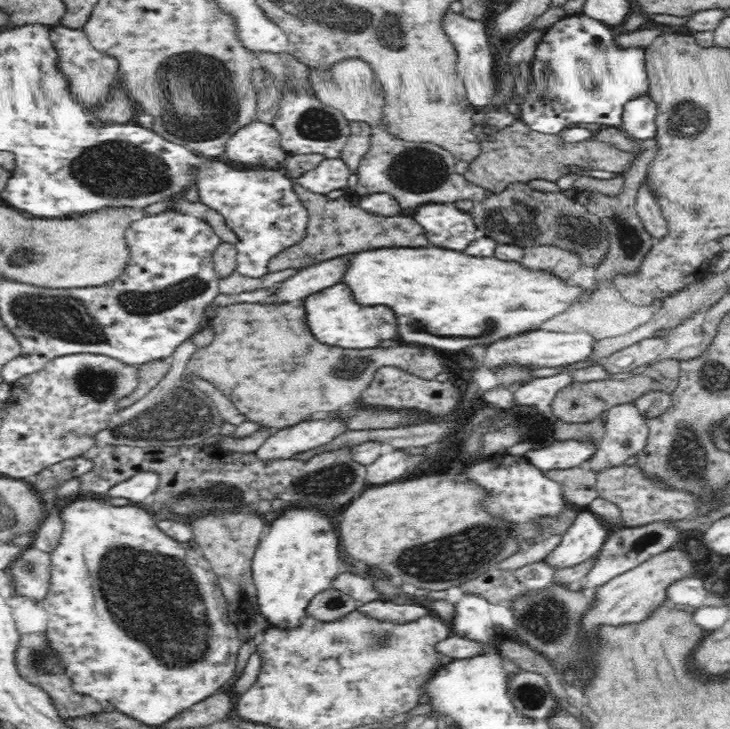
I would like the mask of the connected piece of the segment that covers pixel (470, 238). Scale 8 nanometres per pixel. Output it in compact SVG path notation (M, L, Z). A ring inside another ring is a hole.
M432 203L418 208L416 222L424 228L432 246L464 250L479 237L471 213L460 211L452 204Z

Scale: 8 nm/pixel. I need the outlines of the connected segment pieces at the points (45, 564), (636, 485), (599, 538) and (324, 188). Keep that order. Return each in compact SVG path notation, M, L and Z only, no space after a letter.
M33 545L24 548L13 560L9 574L18 595L27 596L34 602L43 602L50 586L50 552L42 552Z
M636 464L633 466L618 465L614 468L604 469L596 477L597 494L613 502L620 508L624 517L624 526L637 527L656 522L674 522L693 518L700 508L694 495L680 490L664 489L662 483L650 481Z
M580 512L578 518L576 518L576 522L572 523L572 526L569 526L568 530L564 532L562 542L542 561L555 570L582 564L585 560L597 556L610 532L611 531L603 524L603 522L592 512Z
M325 158L316 168L304 172L296 180L306 190L325 195L332 190L348 188L350 175L351 170L341 158Z

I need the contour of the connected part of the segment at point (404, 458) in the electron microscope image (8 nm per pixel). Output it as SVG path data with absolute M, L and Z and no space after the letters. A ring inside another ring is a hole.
M424 447L396 449L392 453L381 454L366 467L365 479L370 484L388 484L400 476L407 476L406 472L411 472L420 464L424 456L428 456L428 450Z

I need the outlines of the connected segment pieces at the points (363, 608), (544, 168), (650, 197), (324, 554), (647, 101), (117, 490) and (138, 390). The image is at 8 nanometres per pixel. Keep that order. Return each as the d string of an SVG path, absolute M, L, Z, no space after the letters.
M374 601L360 604L358 611L364 615L379 621L392 621L392 623L409 623L420 617L430 614L429 610L422 605L400 605L396 603Z
M474 108L472 123L482 124L484 131L491 133L493 141L480 141L481 153L468 165L468 170L463 175L466 180L487 191L500 192L507 184L527 183L536 178L556 183L563 174L574 172L574 168L568 170L568 166L576 166L580 170L606 170L623 174L637 157L636 154L615 150L608 143L592 139L562 143L558 135L536 132L520 120L502 131L494 131L486 124L485 113L479 111L479 108Z
M646 184L639 188L635 209L646 232L652 237L664 240L664 237L670 234L669 225L664 215L660 212L656 197L654 197L654 193L650 191L650 187Z
M292 508L272 522L268 536L262 538L253 554L251 570L260 612L271 626L294 628L303 623L312 597L332 587L332 581L346 571L338 546L338 533L320 510Z
M643 95L624 105L620 127L634 139L644 141L648 138L656 138L656 115L657 104L649 98L649 95Z
M142 471L136 473L131 479L119 482L116 486L106 490L109 498L126 498L138 503L142 500L151 500L158 486L158 473Z
M168 357L160 360L150 360L148 363L137 365L137 370L140 373L138 386L136 386L132 394L124 396L119 401L116 410L121 411L146 396L158 383L166 378L166 374L170 374L170 368L172 368L172 365Z

